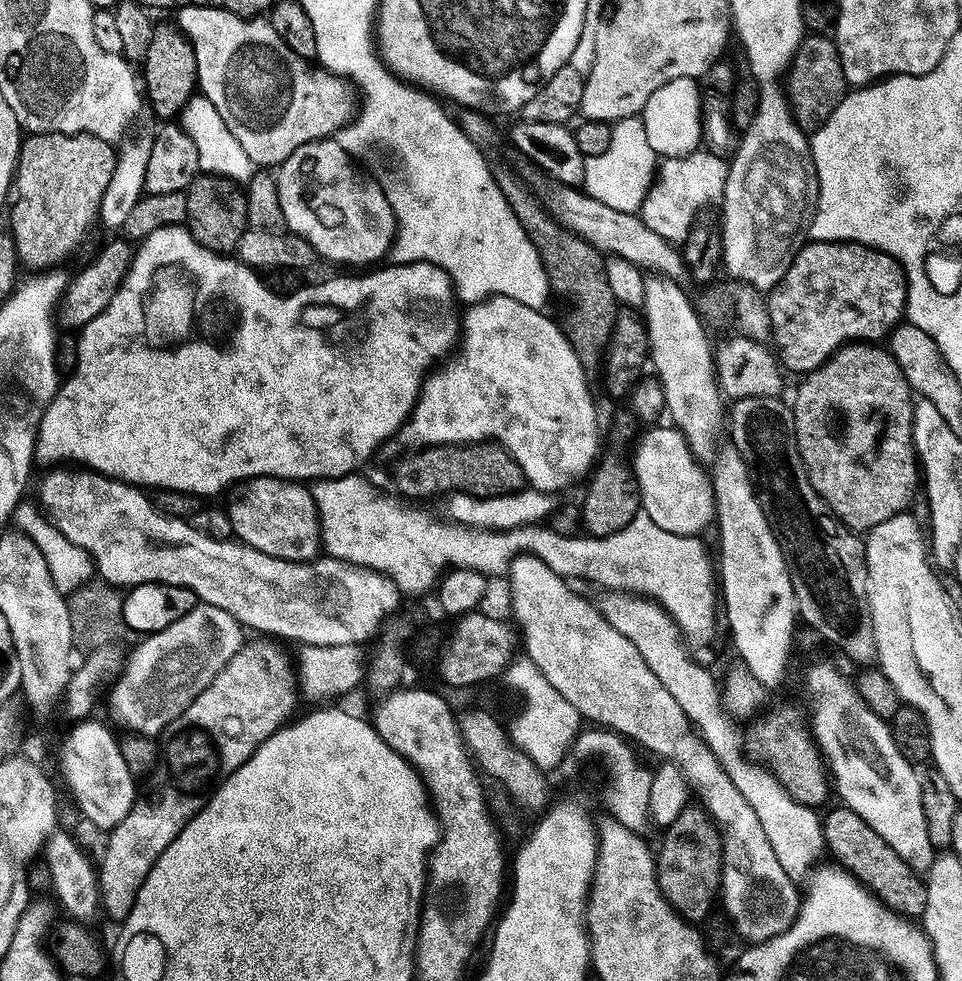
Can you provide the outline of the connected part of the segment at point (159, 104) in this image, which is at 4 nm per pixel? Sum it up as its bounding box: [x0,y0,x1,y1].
[142,24,198,122]

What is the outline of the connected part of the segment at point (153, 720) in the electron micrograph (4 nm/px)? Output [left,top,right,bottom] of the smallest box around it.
[112,602,245,738]

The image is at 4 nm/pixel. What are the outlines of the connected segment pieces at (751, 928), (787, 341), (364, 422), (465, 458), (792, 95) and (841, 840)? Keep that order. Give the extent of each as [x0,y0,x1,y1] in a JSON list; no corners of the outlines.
[[506,556,802,944],[766,240,908,374],[35,226,462,498],[392,442,526,496],[786,34,850,134],[822,806,928,917]]

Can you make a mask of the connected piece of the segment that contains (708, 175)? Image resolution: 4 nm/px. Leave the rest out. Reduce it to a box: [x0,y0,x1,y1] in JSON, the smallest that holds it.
[638,148,729,243]

